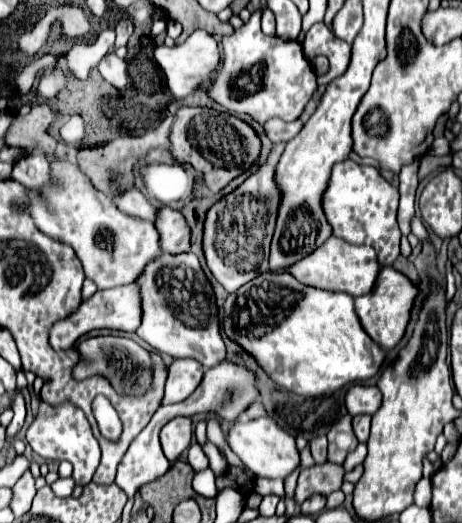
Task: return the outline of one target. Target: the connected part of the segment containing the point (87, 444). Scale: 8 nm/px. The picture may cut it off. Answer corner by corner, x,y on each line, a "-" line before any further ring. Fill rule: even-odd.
40,403
40,413
34,419
34,423
28,427
26,439
40,457
56,459
56,461
70,461
74,467
72,479
76,481
76,485
86,485
92,481
92,475
100,463
100,445
90,429
88,419
84,417
82,411
78,411
78,407
70,403
62,403
58,407

